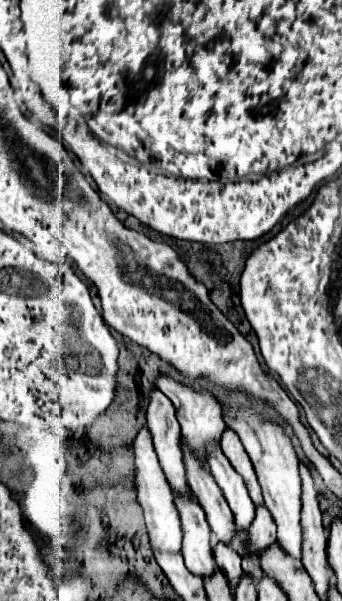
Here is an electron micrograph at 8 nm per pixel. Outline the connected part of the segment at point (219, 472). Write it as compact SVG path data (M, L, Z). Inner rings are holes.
M210 444L208 452L210 452L210 472L216 480L216 484L222 488L224 498L228 500L228 506L234 512L240 532L248 534L250 524L254 522L256 506L250 500L250 494L246 492L246 484L244 484L242 476L238 476L238 472L234 472L234 468L226 460L226 456L222 454L218 444Z

